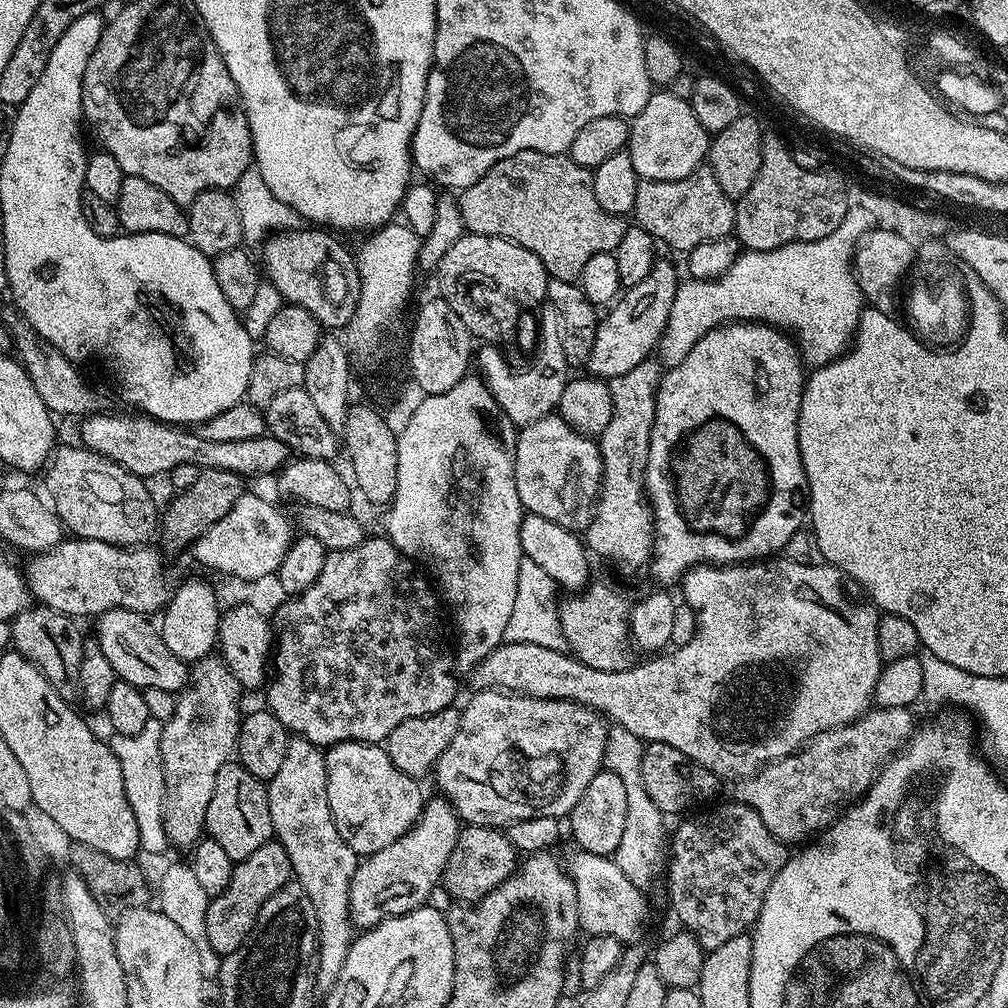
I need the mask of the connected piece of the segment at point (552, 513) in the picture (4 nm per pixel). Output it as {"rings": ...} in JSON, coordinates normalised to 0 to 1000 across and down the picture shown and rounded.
{"rings":[[[553,410],[521,421],[513,430],[511,482],[523,509],[534,510],[570,528],[580,525],[589,514],[598,467],[592,438],[569,428]]]}

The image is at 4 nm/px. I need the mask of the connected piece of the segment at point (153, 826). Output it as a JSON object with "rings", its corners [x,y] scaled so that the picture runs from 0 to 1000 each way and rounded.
{"rings":[[[147,713],[145,720],[137,728],[128,730],[112,729],[109,741],[117,760],[121,760],[121,776],[125,784],[125,796],[133,804],[133,813],[137,815],[139,845],[155,849],[158,845],[168,844],[167,828],[163,822],[163,764],[161,762],[161,718]]]}

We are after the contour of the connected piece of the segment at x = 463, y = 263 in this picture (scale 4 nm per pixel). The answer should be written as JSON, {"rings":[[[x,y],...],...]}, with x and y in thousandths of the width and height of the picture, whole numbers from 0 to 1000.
{"rings":[[[462,232],[442,248],[442,256],[435,263],[431,271],[433,282],[437,285],[436,293],[442,299],[446,305],[455,307],[456,301],[461,301],[462,284],[467,283],[468,277],[472,274],[545,274],[544,269],[538,264],[534,252],[526,252],[518,244],[514,244],[505,238],[499,238],[493,234],[473,234],[471,232]]]}

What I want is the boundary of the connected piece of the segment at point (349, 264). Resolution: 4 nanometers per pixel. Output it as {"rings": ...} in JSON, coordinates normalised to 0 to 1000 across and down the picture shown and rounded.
{"rings":[[[299,224],[267,233],[260,242],[260,270],[265,281],[278,291],[279,299],[308,308],[313,318],[325,327],[344,326],[348,322],[357,295],[352,253],[348,249],[345,251],[344,244],[336,236],[317,224]]]}

